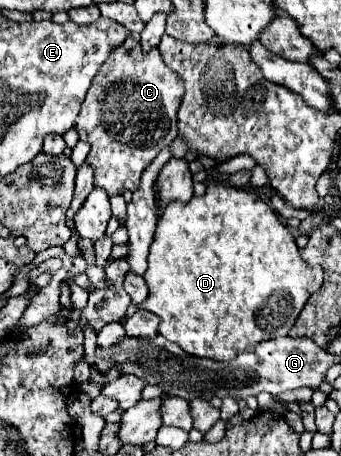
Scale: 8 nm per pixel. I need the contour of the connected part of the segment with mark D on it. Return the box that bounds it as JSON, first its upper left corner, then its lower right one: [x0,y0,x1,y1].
[127,185,323,361]

